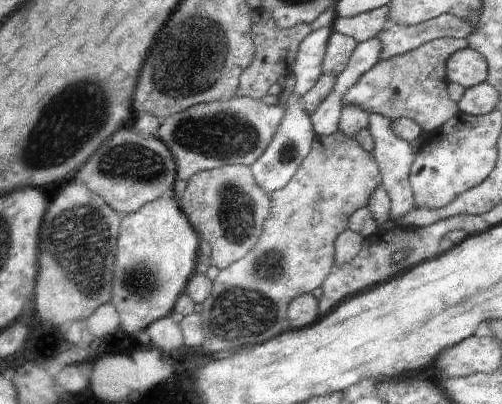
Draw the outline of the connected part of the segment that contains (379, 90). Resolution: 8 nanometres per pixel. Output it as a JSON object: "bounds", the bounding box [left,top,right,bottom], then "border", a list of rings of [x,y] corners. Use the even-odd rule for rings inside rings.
{"bounds":[343,38,467,134],"border":[[[439,38],[428,41],[407,54],[378,61],[359,77],[343,95],[343,106],[357,105],[367,113],[377,113],[389,120],[409,118],[420,124],[425,134],[444,128],[445,121],[457,113],[457,105],[447,95],[445,61],[456,51],[467,48],[465,38]]]}

